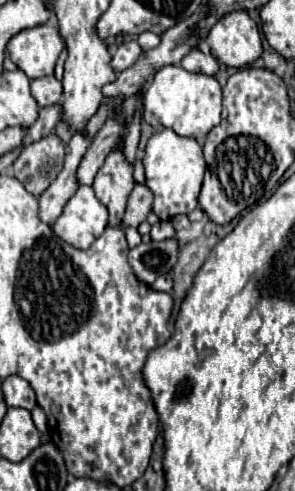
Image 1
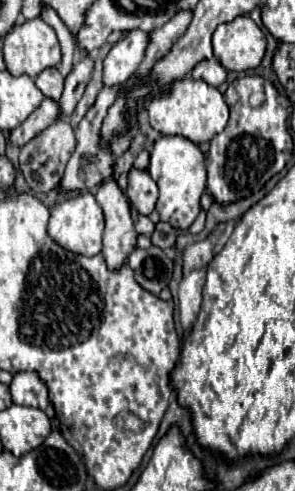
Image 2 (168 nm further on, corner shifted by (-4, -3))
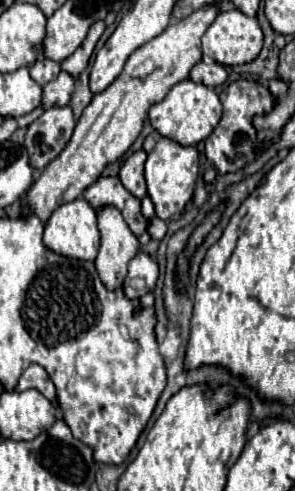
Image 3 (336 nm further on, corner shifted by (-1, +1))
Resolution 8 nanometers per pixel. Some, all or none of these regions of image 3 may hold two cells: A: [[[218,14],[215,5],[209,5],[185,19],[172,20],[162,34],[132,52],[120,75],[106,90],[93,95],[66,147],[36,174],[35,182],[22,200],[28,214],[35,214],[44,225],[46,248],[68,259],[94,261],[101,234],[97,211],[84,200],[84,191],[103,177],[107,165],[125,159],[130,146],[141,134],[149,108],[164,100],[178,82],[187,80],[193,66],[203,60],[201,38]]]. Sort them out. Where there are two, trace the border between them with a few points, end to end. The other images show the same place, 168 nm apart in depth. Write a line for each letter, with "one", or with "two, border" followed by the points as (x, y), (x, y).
A: two, border (82, 197), (76, 197), (73, 200), (62, 203), (49, 216), (44, 225)

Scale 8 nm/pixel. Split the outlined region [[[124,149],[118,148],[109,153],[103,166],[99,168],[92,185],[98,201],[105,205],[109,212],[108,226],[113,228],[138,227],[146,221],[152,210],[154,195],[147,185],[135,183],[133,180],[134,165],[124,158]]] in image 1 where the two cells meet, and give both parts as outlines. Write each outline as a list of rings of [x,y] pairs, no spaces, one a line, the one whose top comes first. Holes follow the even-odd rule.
[[[123,148],[109,153],[92,185],[97,200],[101,201],[109,212],[108,226],[113,228],[122,228],[126,203],[135,186],[134,165],[125,160],[123,153]]]
[[[135,183],[126,203],[126,211],[123,216],[122,228],[138,227],[146,221],[147,215],[152,210],[154,195],[147,185]]]

